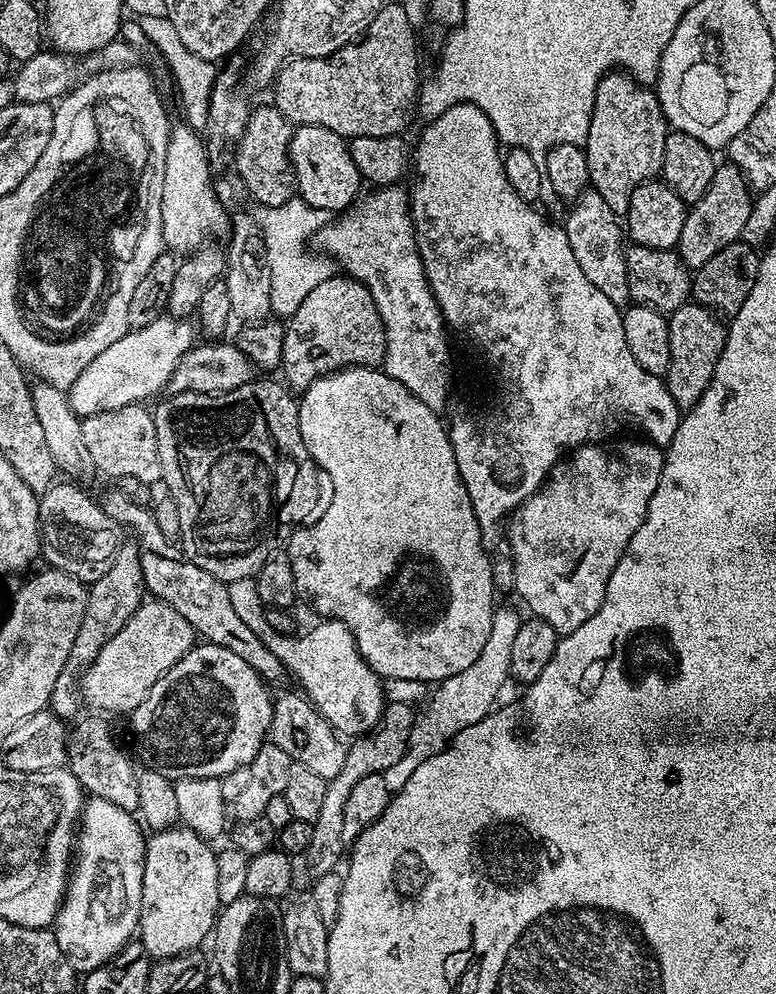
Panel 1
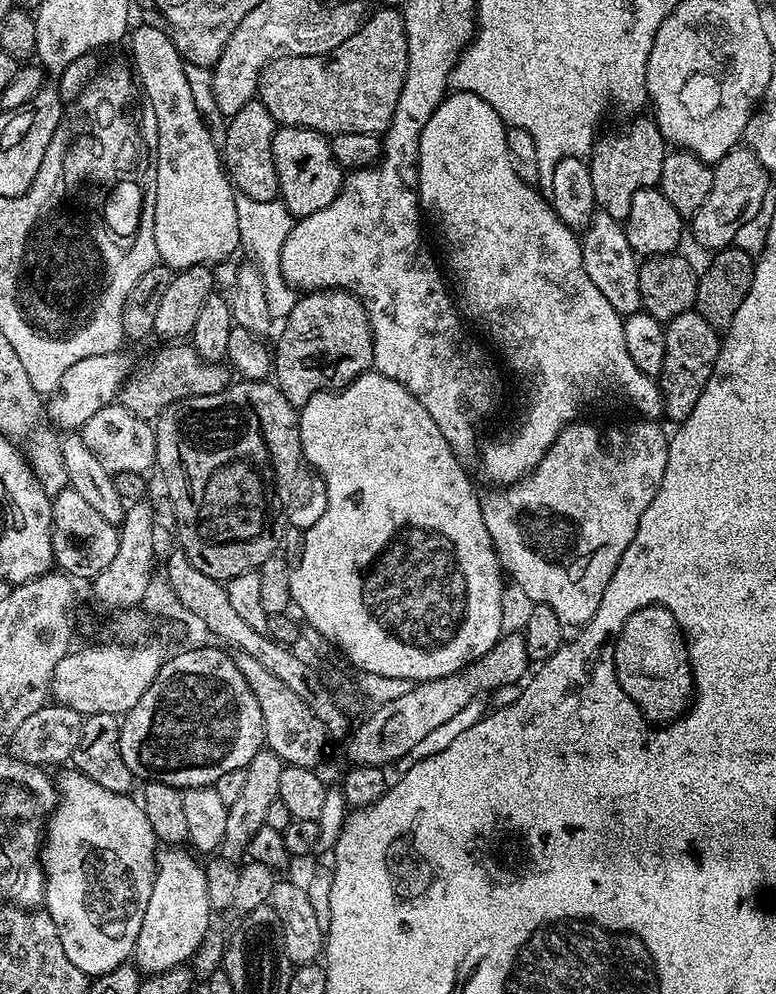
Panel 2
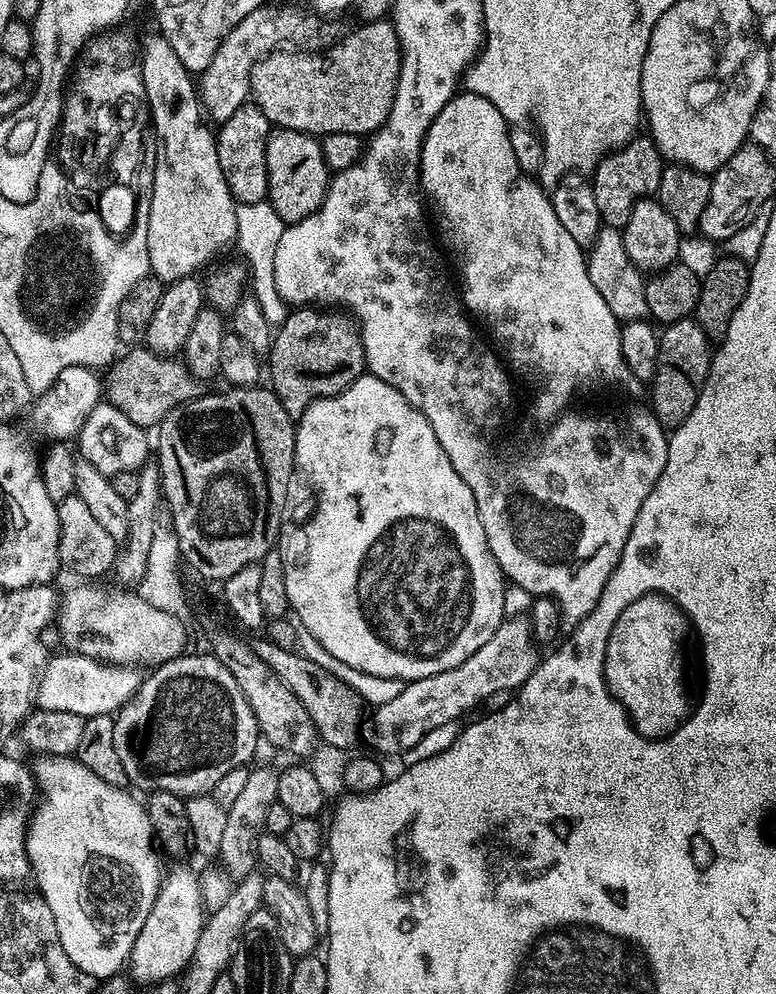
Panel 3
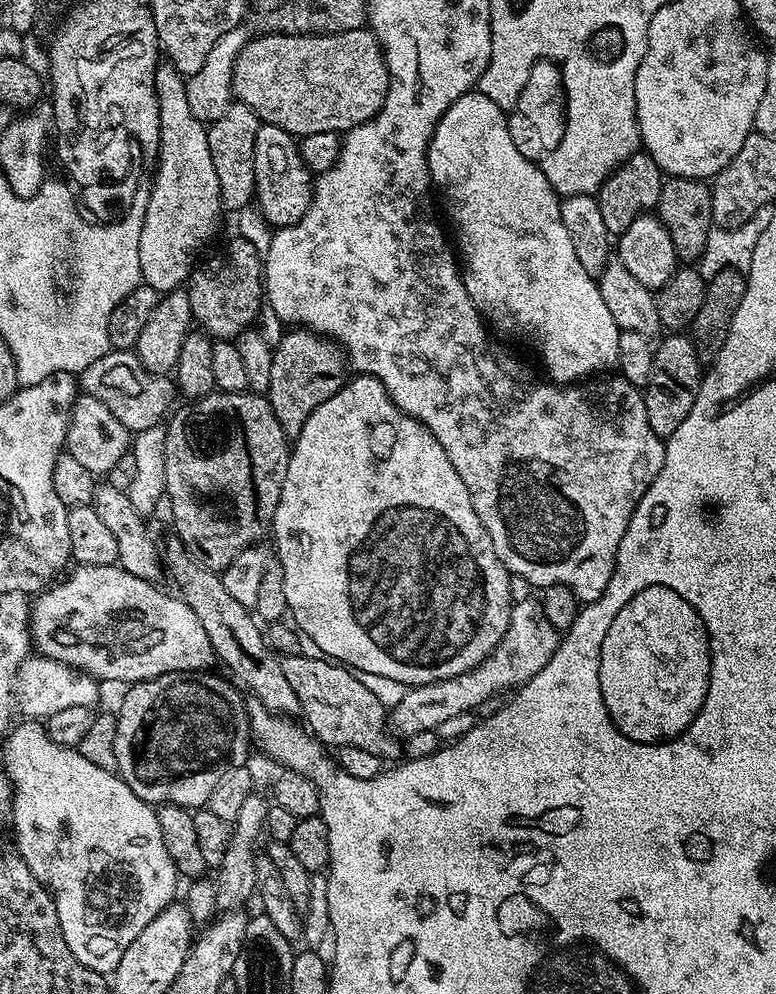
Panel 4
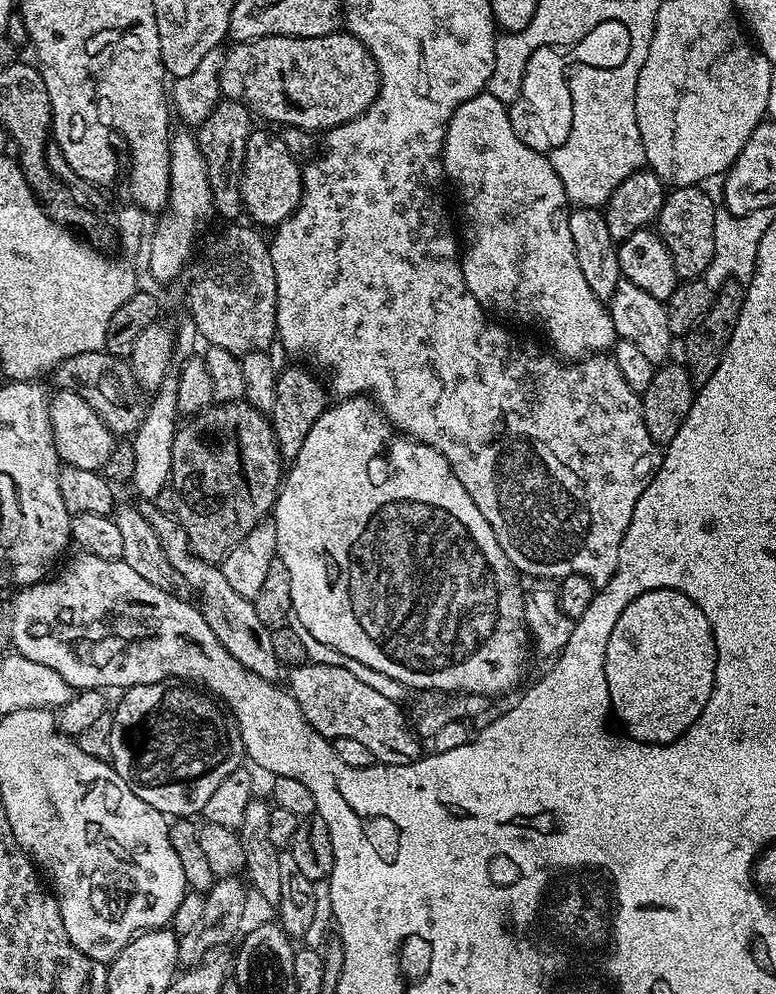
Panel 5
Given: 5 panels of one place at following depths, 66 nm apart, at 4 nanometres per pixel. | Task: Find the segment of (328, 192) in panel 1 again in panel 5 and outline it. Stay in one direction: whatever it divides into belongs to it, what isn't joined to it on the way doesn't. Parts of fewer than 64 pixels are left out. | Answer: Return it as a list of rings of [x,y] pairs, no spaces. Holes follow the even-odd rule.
[[[257,127],[248,135],[244,169],[240,171],[240,197],[244,203],[244,212],[249,216],[247,219],[261,229],[272,230],[296,213],[304,187],[301,161],[294,159],[290,150],[286,150],[283,135],[276,133],[275,136],[267,132],[272,130],[264,128]]]

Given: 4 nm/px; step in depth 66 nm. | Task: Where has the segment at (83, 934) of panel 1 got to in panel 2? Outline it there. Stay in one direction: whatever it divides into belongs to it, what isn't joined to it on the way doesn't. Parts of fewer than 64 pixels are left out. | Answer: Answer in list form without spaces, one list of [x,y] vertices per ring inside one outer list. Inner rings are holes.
[[[69,770],[64,772],[54,780],[58,799],[56,807],[52,809],[51,815],[46,821],[46,835],[42,840],[42,863],[44,866],[44,904],[54,918],[54,926],[58,926],[58,938],[62,938],[62,950],[66,950],[66,958],[78,966],[90,978],[95,978],[106,974],[110,970],[117,968],[119,964],[125,963],[135,953],[138,930],[142,930],[142,914],[146,914],[146,902],[150,902],[150,890],[156,877],[156,854],[158,851],[158,841],[156,832],[150,830],[150,818],[146,818],[143,807],[136,804],[131,799],[131,795],[114,790],[106,790],[103,786],[98,786],[98,782],[90,782],[80,772]]]

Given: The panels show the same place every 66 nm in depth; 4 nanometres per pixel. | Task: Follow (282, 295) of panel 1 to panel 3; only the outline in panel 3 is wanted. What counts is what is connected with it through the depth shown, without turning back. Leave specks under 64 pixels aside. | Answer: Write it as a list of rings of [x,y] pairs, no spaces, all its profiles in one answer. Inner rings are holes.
[[[267,200],[237,204],[236,214],[237,234],[234,244],[235,247],[240,247],[240,252],[244,255],[243,261],[250,273],[251,295],[258,302],[258,306],[262,306],[262,318],[266,318],[268,324],[273,326],[284,324],[290,308],[278,294],[278,288],[274,286],[274,250],[278,250],[278,238],[282,238],[285,222],[278,218],[274,206]]]

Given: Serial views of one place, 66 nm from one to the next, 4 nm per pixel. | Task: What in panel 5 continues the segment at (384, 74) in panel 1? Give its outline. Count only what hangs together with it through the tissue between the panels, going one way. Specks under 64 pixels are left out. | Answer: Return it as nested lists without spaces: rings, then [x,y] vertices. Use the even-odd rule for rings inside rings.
[[[337,30],[328,36],[315,36],[314,38],[306,38],[305,36],[263,36],[257,40],[246,40],[236,42],[231,45],[232,49],[224,52],[224,61],[222,62],[222,70],[220,71],[220,94],[225,100],[233,100],[242,106],[246,106],[248,111],[260,116],[269,125],[280,124],[279,126],[287,126],[289,128],[302,128],[305,130],[327,130],[329,128],[337,128],[340,124],[350,122],[354,118],[361,116],[367,108],[374,102],[374,98],[380,89],[380,75],[378,74],[378,66],[374,62],[374,58],[370,54],[370,50],[365,46],[357,36],[353,36],[347,30]]]

